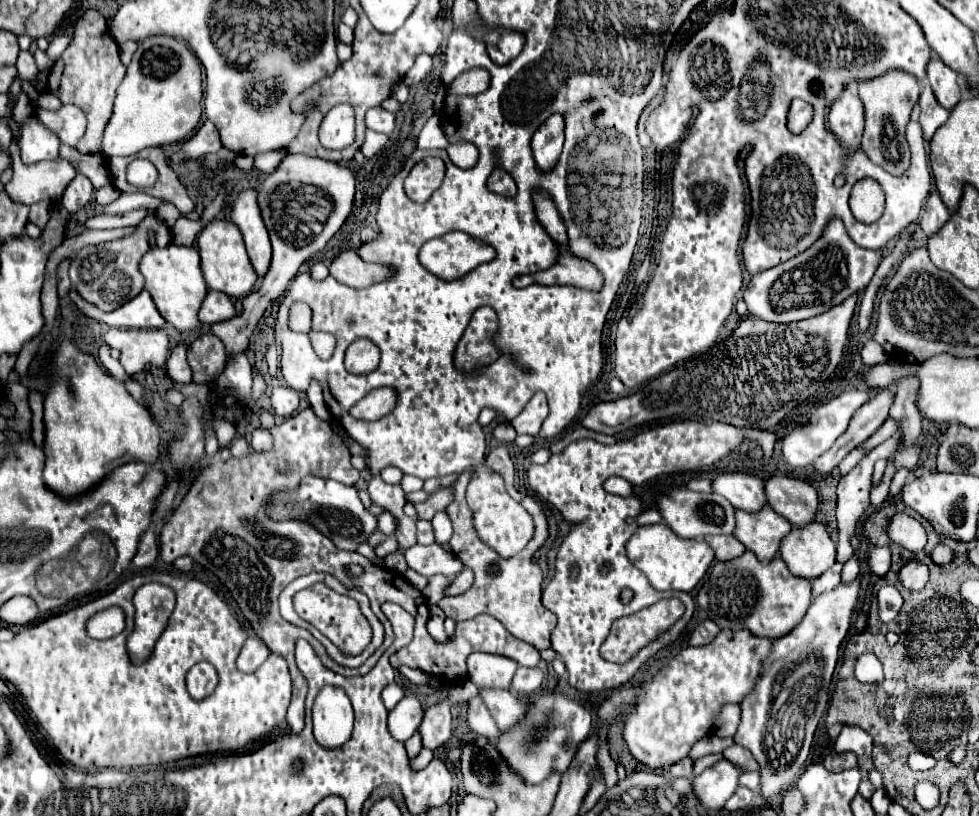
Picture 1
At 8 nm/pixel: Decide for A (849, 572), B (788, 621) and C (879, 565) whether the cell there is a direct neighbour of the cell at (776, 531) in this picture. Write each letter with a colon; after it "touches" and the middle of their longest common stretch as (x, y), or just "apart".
A: apart
B: touches (758, 557)
C: apart

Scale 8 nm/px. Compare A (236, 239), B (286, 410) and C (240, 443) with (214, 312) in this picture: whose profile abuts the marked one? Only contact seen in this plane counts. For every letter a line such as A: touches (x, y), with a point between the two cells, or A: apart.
A: touches (221, 292)
B: apart
C: apart

